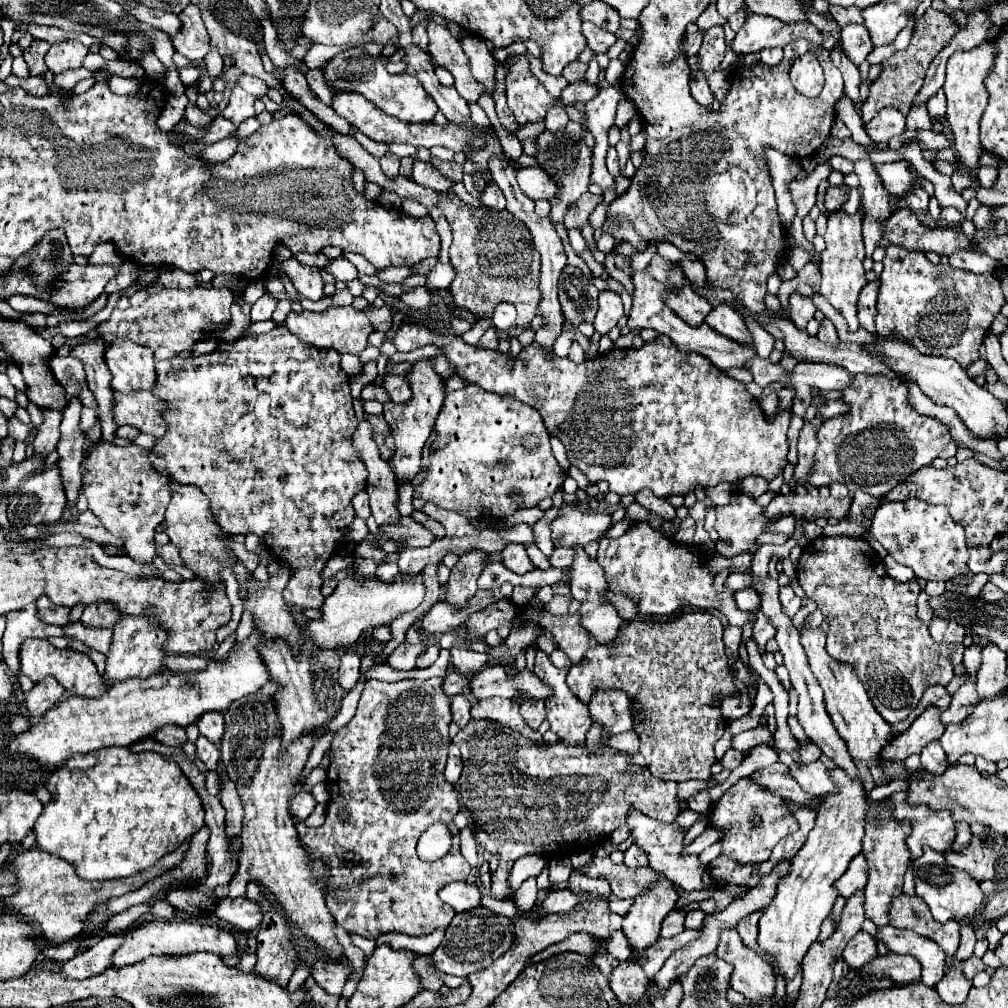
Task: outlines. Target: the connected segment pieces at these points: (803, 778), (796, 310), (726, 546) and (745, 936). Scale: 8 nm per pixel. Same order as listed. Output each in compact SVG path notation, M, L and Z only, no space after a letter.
M812 761L812 763L800 765L800 767L792 765L790 773L800 783L800 787L810 795L820 797L820 795L826 795L826 793L834 791L834 783L826 775L826 767L820 761Z
M796 293L790 295L788 307L782 309L782 313L784 313L798 329L804 329L804 327L806 327L806 323L814 317L814 311L816 311L814 303L812 303L810 299L804 299L804 297L796 295Z
M728 503L728 505L716 509L718 519L716 519L714 529L720 535L720 539L716 541L716 551L720 555L734 557L734 555L740 555L744 551L750 551L750 547L756 543L756 537L760 535L758 511L764 511L764 509L760 509L758 505L746 505L746 503Z
M754 911L754 913L750 913L748 917L742 917L740 921L738 921L738 925L736 925L736 931L740 933L740 937L742 937L742 941L744 941L744 945L748 947L748 949L752 949L752 951L760 951L760 947L756 945L756 925L758 925L758 919L762 917L762 911Z

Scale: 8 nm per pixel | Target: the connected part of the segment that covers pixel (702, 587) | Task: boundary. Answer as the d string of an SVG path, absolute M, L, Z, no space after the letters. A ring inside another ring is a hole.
M638 521L634 523L622 537L618 539L602 539L600 547L598 547L598 565L604 569L606 577L608 577L608 585L612 589L612 593L624 593L626 597L630 597L636 607L638 607L638 615L670 615L680 607L702 607L702 609L712 608L718 610L728 617L730 625L738 625L744 627L746 623L754 623L756 617L748 611L740 611L738 609L733 594L734 591L724 586L722 591L716 591L713 587L713 578L716 573L711 572L706 567L706 559L708 555L690 547L682 547L676 541L660 535L658 529L654 529L648 521Z

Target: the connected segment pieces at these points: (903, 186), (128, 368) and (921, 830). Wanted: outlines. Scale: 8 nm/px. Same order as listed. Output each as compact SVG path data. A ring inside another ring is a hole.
M894 161L894 163L876 165L876 171L880 173L880 177L884 181L884 187L888 189L890 195L904 197L908 191L914 189L916 175L914 175L908 161Z
M120 339L108 345L104 357L112 373L112 387L116 391L134 395L154 389L156 385L154 355L148 349L150 347L138 345L128 339Z
M892 793L896 803L894 817L910 819L912 833L906 839L906 845L912 853L912 859L918 859L924 847L934 851L948 851L956 839L956 821L950 809L932 811L928 805L906 805L904 799L898 799L898 793Z

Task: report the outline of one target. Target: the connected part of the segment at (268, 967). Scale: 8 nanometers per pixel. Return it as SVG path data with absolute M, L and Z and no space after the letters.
M278 911L264 913L262 925L258 927L258 961L254 965L254 973L258 977L264 977L268 981L276 981L280 987L288 983L296 969L298 955L288 945L288 921L284 921L284 915Z

